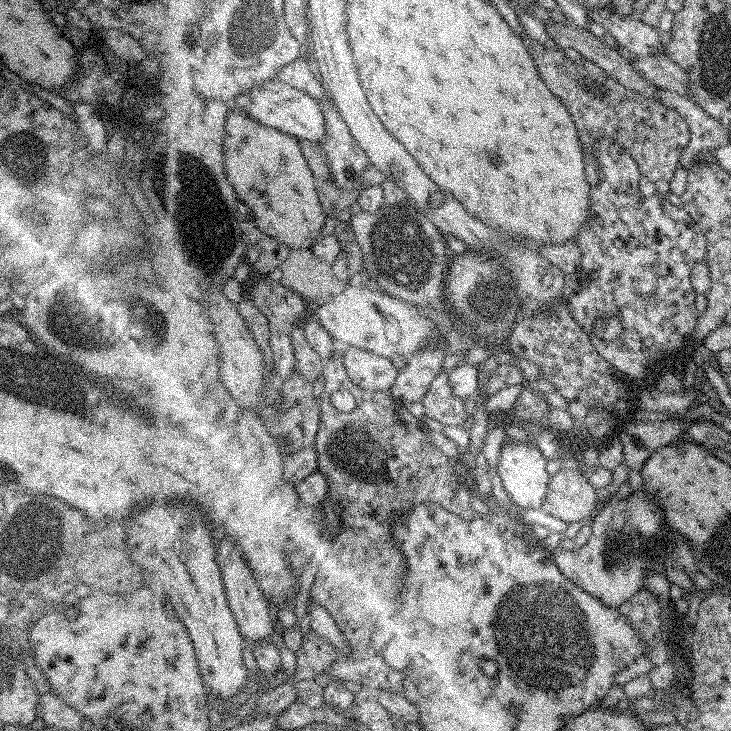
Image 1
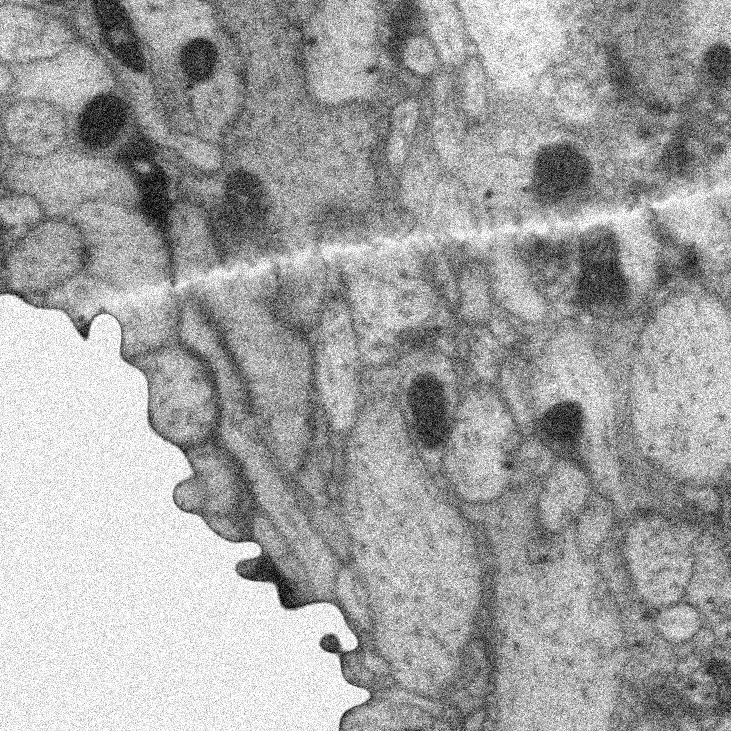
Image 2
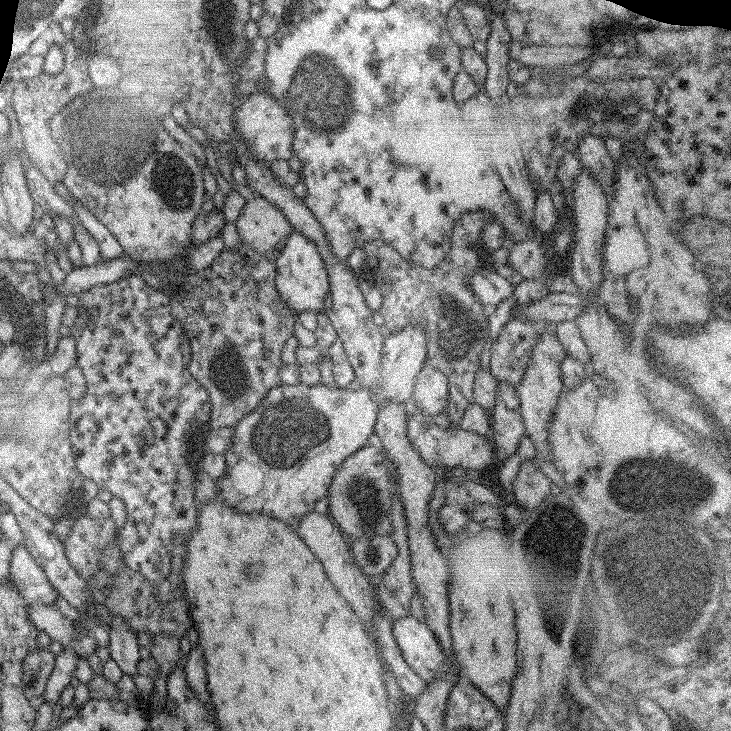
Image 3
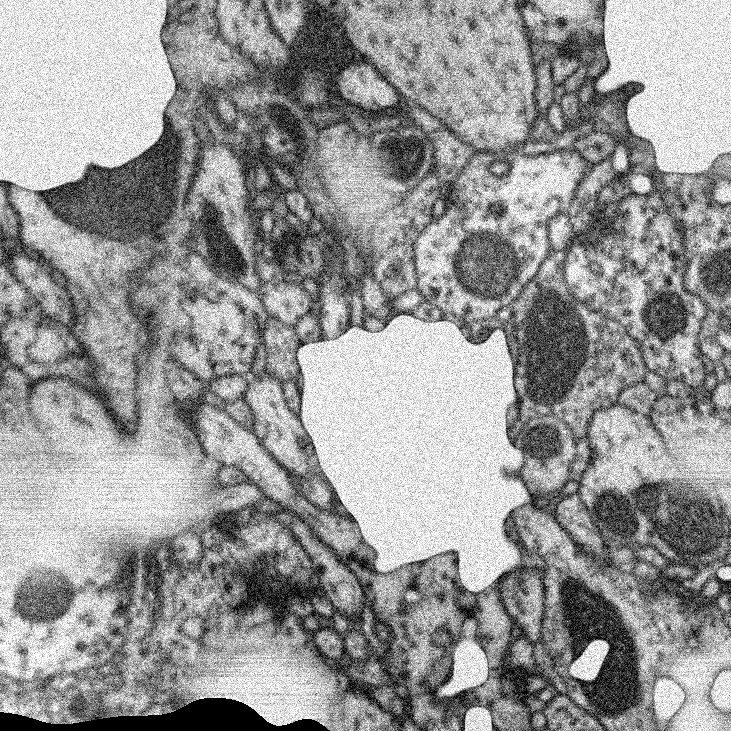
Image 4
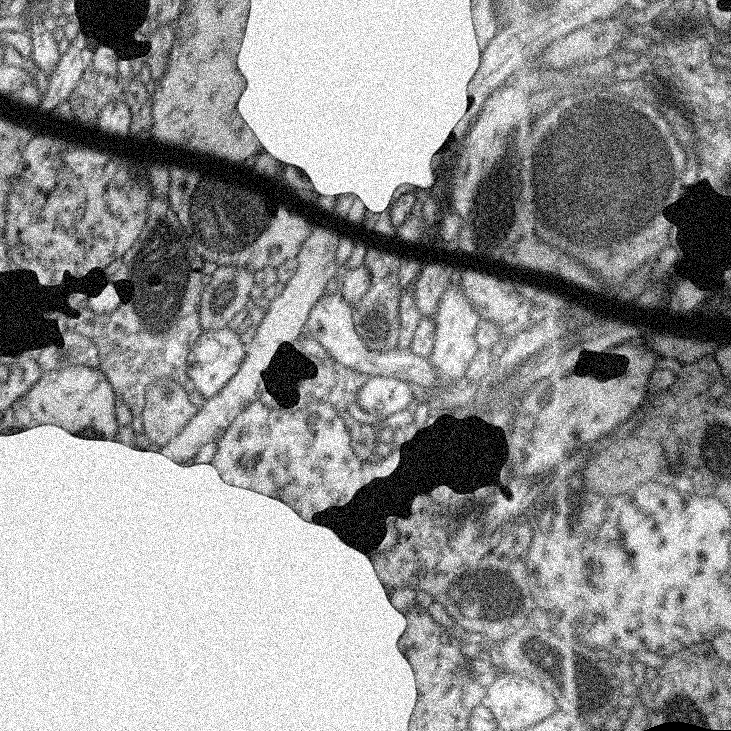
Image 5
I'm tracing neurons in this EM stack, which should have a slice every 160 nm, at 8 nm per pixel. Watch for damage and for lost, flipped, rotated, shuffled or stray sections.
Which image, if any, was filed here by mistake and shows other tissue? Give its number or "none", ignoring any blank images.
2

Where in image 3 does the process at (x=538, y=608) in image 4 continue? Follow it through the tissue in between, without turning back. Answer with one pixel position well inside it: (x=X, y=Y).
(x=265, y=125)

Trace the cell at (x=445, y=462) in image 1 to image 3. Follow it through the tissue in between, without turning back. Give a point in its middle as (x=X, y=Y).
(x=438, y=299)

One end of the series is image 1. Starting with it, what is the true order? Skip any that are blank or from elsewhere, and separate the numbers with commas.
1, 3, 5, 4

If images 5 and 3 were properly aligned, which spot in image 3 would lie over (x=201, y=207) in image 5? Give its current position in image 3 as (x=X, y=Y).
(x=265, y=432)

